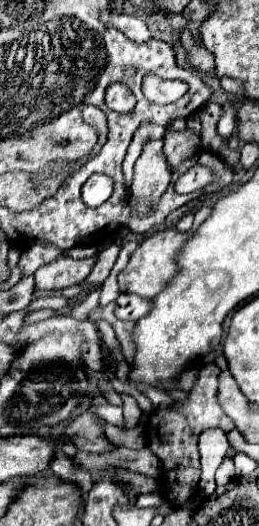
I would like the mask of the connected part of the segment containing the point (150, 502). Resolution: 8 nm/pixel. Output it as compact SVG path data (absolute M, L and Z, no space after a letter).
M153 492L153 494L145 494L145 496L139 496L137 502L135 502L139 508L159 508L163 504L163 498Z

